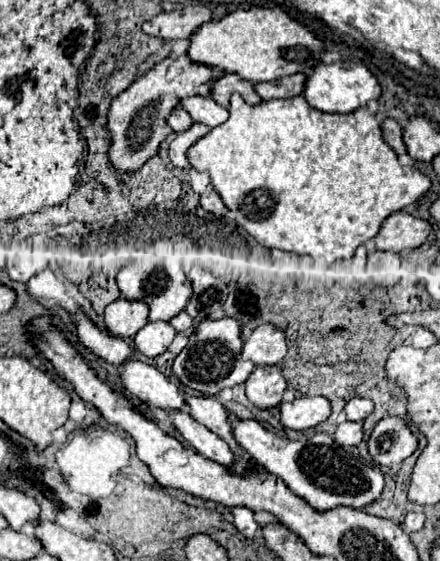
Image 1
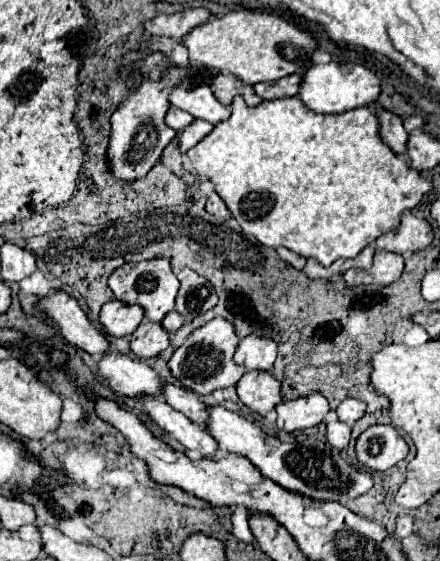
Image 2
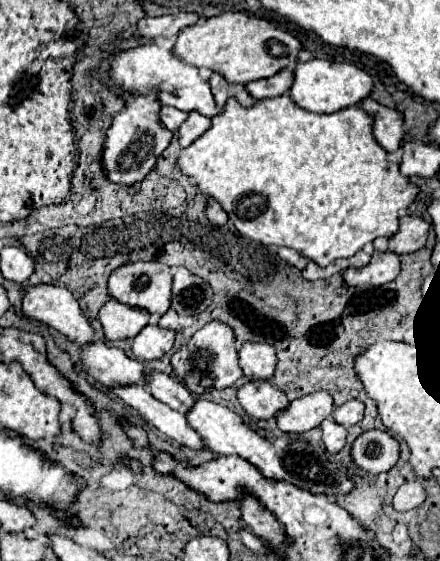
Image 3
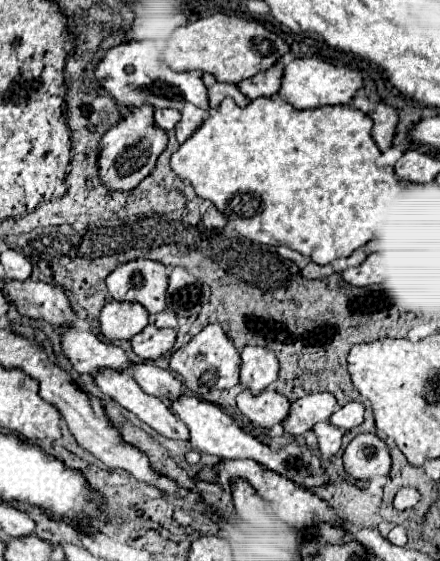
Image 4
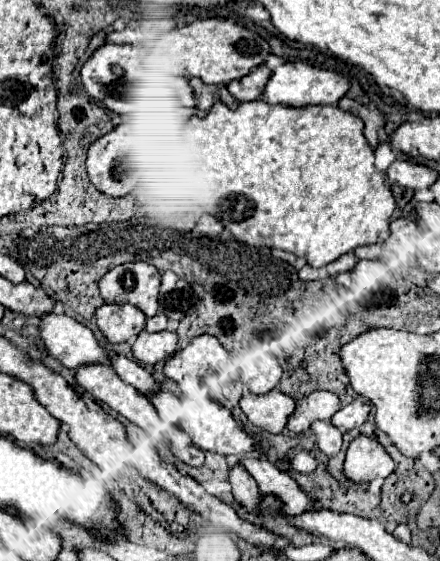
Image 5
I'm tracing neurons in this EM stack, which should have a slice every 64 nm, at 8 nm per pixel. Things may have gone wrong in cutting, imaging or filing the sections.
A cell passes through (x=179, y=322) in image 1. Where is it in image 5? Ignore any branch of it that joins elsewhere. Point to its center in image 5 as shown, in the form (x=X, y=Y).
(x=158, y=323)

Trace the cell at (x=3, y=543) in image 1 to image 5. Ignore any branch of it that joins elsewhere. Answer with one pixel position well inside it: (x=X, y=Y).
(x=39, y=550)

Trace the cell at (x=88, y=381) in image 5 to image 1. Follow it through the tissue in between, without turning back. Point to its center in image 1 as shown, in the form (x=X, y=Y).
(x=202, y=438)

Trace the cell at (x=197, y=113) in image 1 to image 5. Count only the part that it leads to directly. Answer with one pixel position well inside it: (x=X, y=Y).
(x=116, y=75)

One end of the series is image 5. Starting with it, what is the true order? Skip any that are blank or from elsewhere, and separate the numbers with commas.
5, 4, 3, 2, 1

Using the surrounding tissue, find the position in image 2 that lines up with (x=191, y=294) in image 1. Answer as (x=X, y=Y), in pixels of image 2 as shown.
(x=184, y=294)

